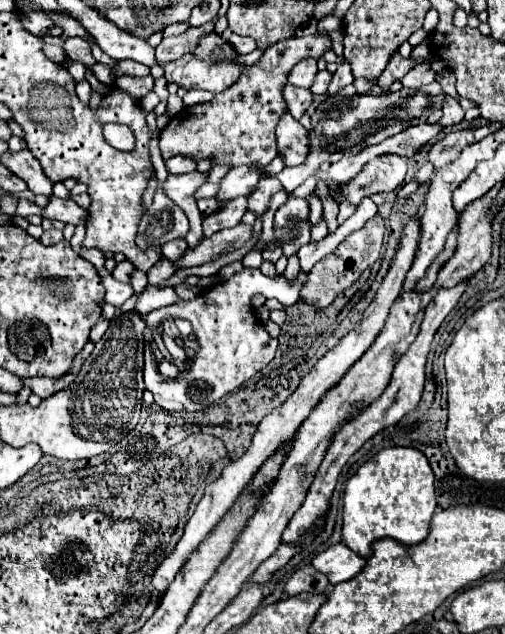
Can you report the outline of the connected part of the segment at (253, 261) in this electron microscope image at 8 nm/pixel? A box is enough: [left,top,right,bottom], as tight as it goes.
[242,247,263,269]

